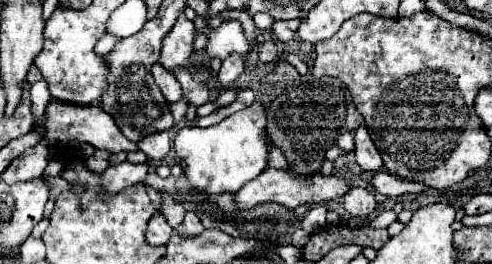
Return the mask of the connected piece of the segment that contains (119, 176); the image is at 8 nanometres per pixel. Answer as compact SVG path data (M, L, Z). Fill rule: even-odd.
M123 161L119 165L111 165L103 173L103 187L111 193L117 193L129 185L145 181L149 173L149 163L131 163Z

